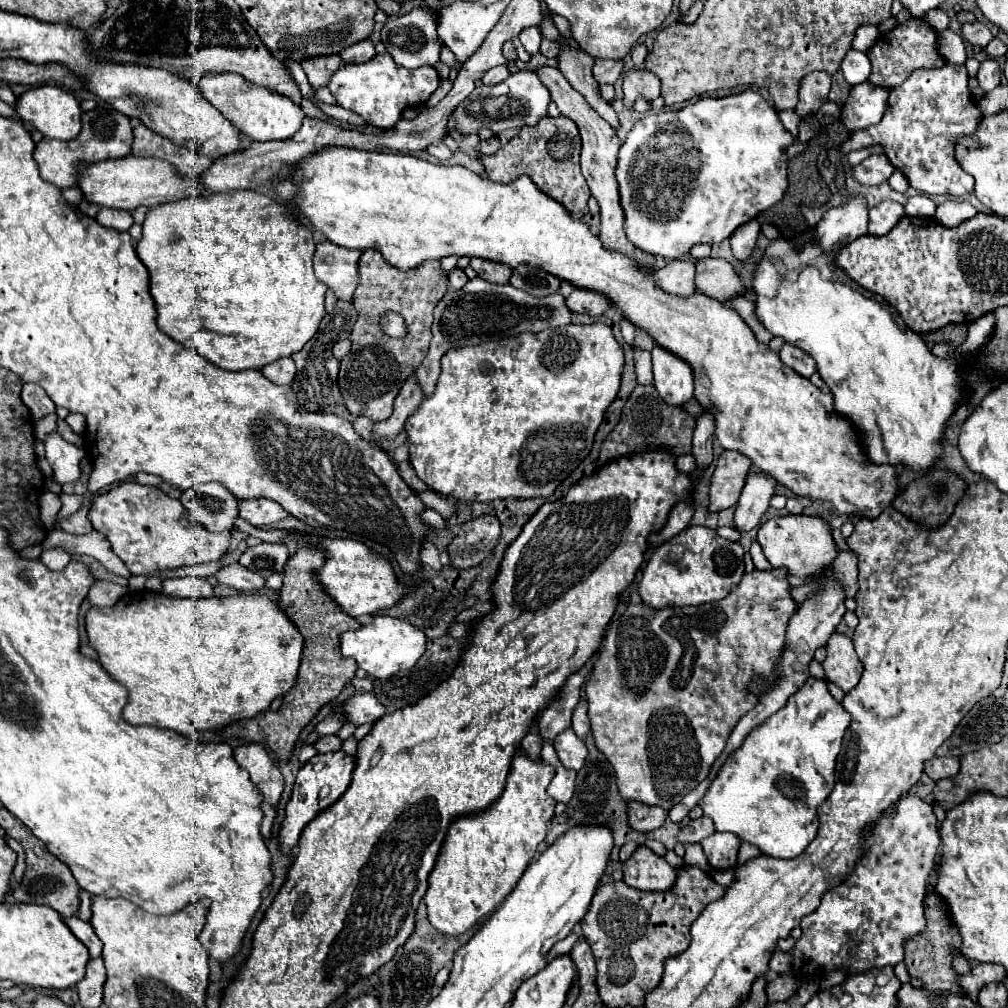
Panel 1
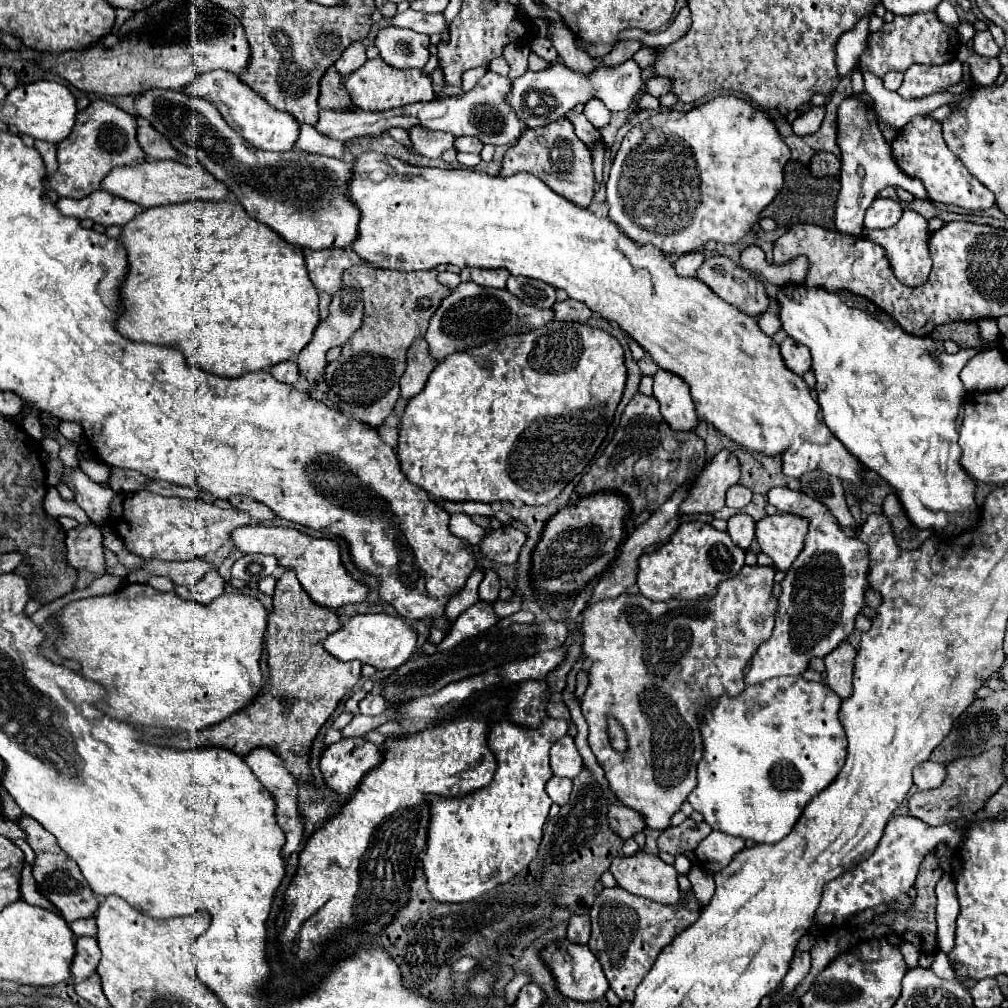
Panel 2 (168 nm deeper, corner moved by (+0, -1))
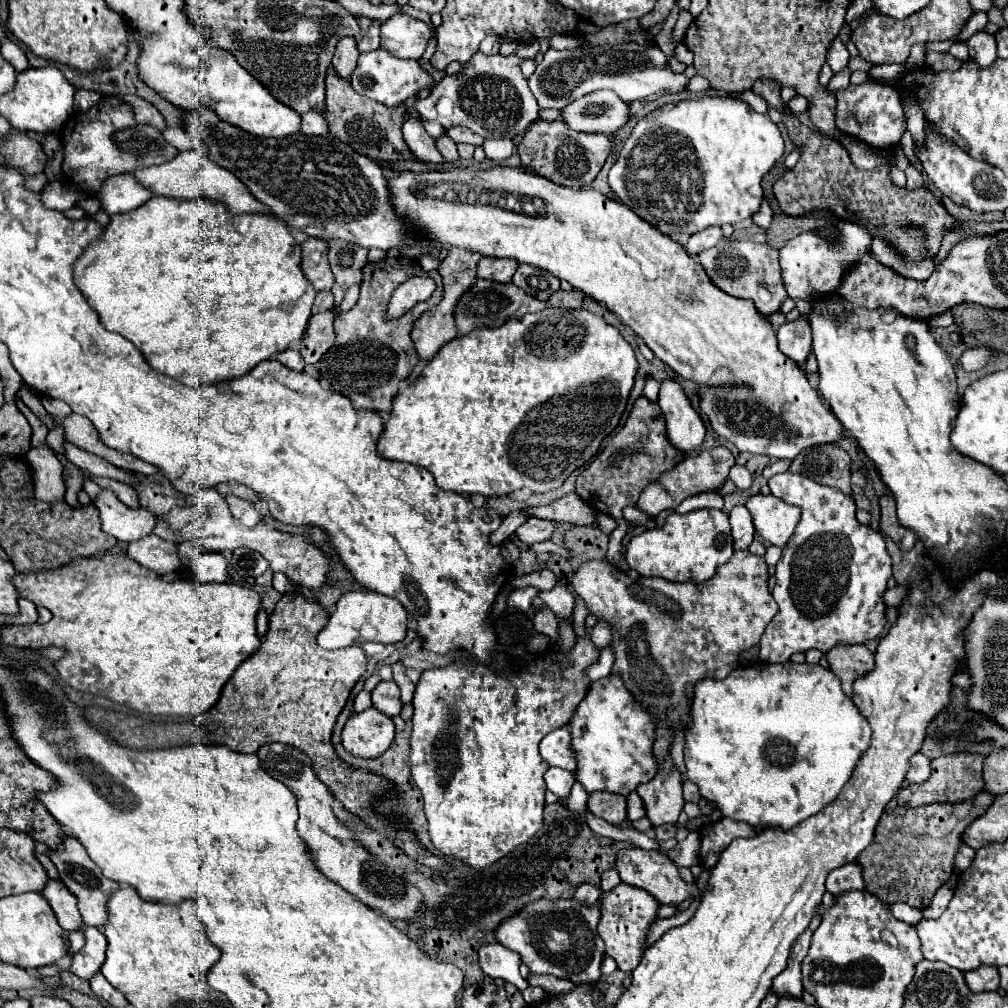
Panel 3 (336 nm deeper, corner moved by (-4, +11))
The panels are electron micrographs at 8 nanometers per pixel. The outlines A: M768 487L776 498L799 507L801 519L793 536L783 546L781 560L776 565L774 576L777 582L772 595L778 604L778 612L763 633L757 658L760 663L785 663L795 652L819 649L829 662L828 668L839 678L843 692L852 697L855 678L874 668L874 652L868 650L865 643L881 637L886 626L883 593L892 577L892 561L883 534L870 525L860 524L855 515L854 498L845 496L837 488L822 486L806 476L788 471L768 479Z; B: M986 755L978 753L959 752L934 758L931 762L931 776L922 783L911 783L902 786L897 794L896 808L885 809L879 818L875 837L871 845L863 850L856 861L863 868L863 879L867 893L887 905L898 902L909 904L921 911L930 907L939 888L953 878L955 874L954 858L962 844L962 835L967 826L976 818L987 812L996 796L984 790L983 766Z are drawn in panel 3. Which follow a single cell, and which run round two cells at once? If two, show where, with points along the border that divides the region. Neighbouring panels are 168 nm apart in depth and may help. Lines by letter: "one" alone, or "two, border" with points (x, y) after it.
A: two, border (864, 644), (842, 642), (824, 653)
B: two, border (983, 788), (971, 799), (965, 799), (952, 804), (933, 802), (913, 807), (898, 805)

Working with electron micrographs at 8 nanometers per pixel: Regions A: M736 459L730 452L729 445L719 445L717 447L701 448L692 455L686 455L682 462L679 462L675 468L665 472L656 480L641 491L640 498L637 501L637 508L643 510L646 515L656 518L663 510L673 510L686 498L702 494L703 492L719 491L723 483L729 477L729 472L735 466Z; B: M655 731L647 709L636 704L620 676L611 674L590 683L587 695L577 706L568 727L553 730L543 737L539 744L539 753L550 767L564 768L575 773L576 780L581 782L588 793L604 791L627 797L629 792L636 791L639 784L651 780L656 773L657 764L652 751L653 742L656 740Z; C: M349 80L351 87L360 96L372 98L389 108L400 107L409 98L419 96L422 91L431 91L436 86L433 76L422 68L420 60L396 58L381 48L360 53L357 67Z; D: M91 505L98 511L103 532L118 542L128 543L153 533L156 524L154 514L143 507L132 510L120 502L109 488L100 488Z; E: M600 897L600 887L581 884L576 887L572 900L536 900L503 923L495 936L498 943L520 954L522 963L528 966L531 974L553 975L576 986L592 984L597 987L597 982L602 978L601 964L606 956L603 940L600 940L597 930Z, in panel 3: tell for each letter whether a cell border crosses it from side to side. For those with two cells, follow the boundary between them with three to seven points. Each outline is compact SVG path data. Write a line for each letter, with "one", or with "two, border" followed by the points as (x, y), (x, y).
A: one
B: two, border (569, 726), (572, 750), (576, 758), (575, 772)
C: one
D: one
E: two, border (574, 898), (576, 902), (584, 906), (592, 906), (597, 903)

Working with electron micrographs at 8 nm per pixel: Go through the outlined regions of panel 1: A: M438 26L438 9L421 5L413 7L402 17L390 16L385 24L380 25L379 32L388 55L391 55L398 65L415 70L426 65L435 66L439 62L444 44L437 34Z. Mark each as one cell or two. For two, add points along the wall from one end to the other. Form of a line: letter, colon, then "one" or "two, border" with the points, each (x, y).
A: one

